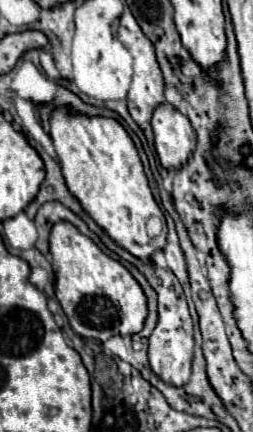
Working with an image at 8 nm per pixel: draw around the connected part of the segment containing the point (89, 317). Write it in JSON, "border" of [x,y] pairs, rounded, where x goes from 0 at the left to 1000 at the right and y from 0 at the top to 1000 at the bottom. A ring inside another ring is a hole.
{"border":[[[273,512],[209,521],[194,567],[217,627],[217,683],[304,775],[415,794],[455,775],[494,780],[565,762],[581,688],[502,618],[407,586],[368,553],[312,539]]]}

